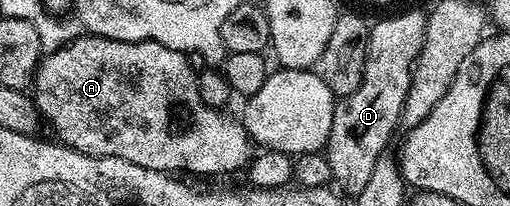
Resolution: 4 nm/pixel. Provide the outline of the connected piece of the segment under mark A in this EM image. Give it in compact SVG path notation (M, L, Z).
M83 36L75 38L73 42L66 43L51 49L43 57L38 73L35 74L32 83L32 97L35 106L38 107L39 115L48 125L54 129L53 137L64 146L70 146L73 150L79 150L92 156L116 156L120 160L129 160L132 164L140 164L140 168L152 168L153 170L164 170L167 172L178 172L174 170L187 170L190 174L230 174L233 170L249 167L252 157L252 143L246 135L246 129L242 127L237 117L229 118L222 114L221 109L210 106L200 96L198 87L198 75L188 64L186 54L180 50L173 50L159 42L121 42L111 38L99 38L97 36Z

